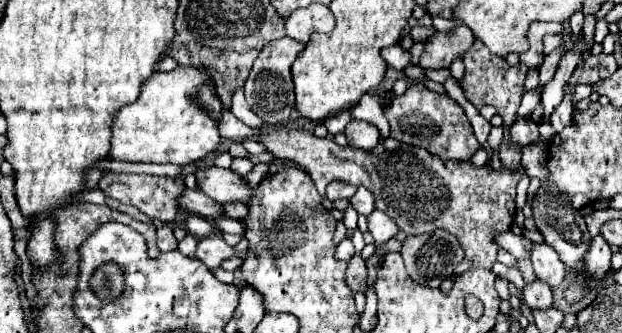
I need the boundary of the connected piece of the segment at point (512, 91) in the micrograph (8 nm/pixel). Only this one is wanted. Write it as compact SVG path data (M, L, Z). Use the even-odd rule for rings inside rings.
M474 40L472 48L464 54L464 78L460 82L466 98L476 104L478 108L490 104L498 110L498 114L504 120L504 130L508 130L508 126L516 120L516 112L520 106L520 100L524 96L524 78L526 78L526 64L518 64L518 66L508 66L504 62L502 56L496 56L492 52L488 52L488 48L484 48L484 44L480 44L480 40Z

